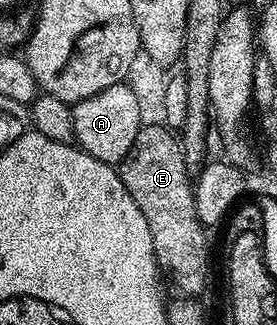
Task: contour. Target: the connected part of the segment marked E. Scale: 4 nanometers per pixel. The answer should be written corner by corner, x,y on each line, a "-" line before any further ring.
142,125
139,128
133,149
118,164
117,170
125,189
137,201
137,209
141,209
141,217
145,217
145,225
149,225
149,237
153,237
153,253
155,264
160,272
169,274
175,278
175,287
184,291
184,296
199,297
203,286
207,283
207,235
208,228
197,217
195,208
195,189
193,175
189,170
189,164
183,154
183,148
176,132
166,125

